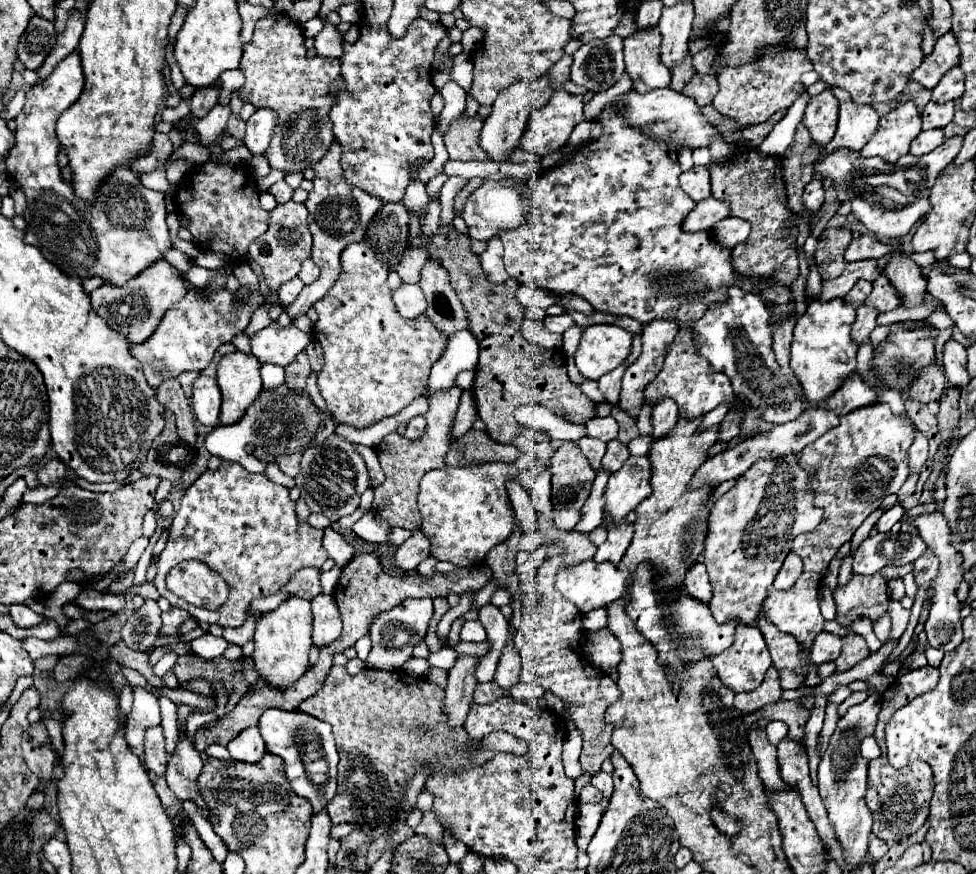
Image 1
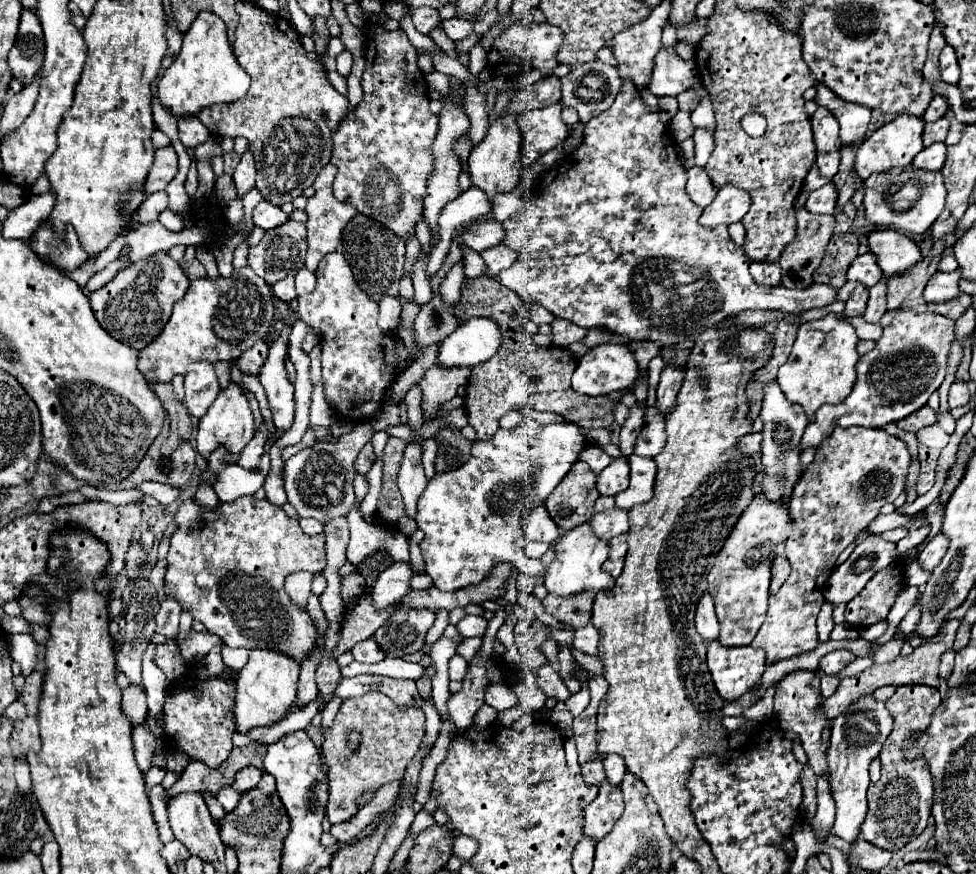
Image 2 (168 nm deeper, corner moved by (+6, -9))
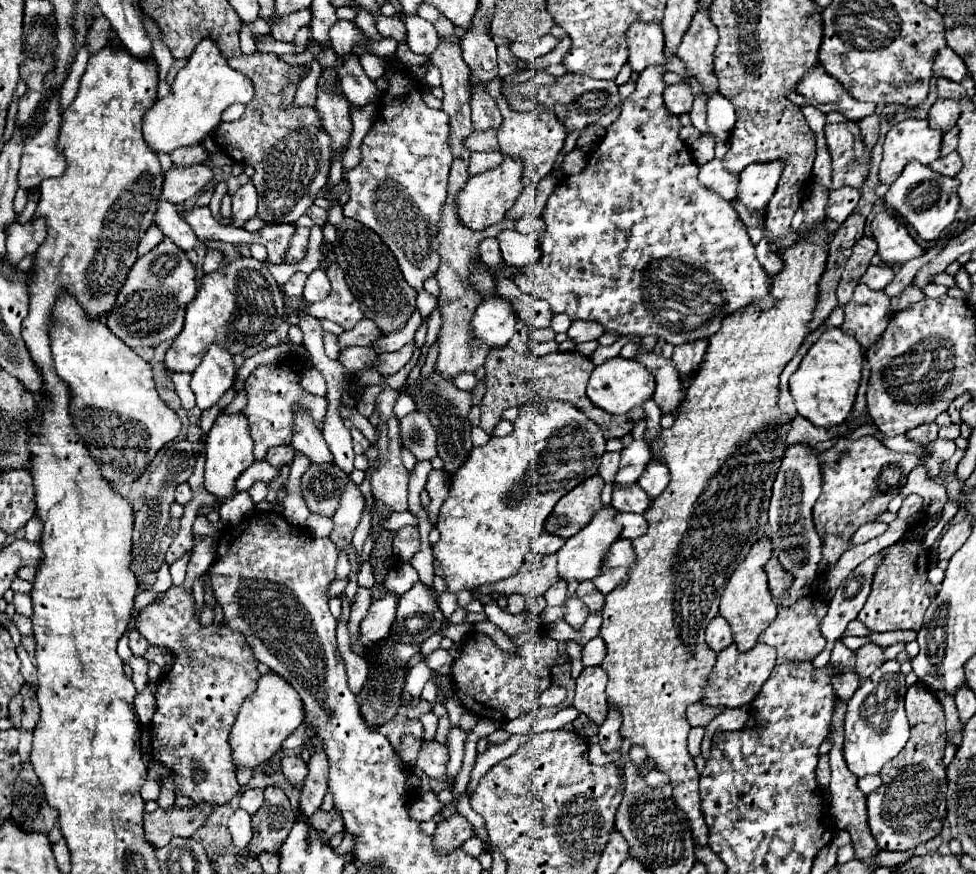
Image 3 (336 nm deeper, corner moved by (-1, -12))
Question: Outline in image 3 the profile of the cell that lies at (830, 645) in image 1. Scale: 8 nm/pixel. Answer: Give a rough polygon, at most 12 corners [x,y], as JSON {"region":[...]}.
{"region":[[875,642],[857,650],[857,672],[867,678],[885,662]]}

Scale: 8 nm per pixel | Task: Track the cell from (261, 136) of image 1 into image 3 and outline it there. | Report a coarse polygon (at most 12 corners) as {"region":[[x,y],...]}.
{"region":[[249,182],[233,194],[233,226],[257,214],[257,190]]}

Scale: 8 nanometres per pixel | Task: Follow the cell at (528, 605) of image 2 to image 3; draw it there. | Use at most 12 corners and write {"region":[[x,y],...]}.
{"region":[[597,636],[583,646],[581,662],[585,668],[601,666],[607,650]]}

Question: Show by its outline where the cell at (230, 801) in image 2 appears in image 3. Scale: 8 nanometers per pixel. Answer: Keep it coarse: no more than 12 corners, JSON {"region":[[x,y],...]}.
{"region":[[235,810],[229,832],[237,850],[245,850],[253,830],[251,816]]}

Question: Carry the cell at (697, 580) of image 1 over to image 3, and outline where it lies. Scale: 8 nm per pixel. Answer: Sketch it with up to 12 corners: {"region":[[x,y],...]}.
{"region":[[717,616],[705,630],[707,648],[721,652],[733,644],[731,628]]}

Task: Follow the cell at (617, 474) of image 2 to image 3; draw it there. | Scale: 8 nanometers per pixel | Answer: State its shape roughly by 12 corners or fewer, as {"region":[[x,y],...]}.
{"region":[[635,484],[613,490],[613,508],[643,514],[651,498]]}

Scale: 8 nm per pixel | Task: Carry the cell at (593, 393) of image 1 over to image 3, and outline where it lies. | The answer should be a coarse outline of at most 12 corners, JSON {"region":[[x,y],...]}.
{"region":[[829,232],[779,252],[655,452],[605,596],[609,704],[707,844],[685,708],[767,526]]}

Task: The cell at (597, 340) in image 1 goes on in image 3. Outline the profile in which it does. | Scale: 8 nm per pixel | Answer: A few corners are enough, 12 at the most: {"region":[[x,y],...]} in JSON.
{"region":[[611,358],[587,384],[589,400],[625,414],[655,394],[637,360]]}

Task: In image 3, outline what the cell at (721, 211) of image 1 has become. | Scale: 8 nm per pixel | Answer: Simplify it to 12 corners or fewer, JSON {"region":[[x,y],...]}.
{"region":[[785,160],[741,172],[741,204],[763,208],[775,194]]}

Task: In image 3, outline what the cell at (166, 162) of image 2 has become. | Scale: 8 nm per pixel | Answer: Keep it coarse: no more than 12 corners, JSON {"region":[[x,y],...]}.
{"region":[[207,164],[165,174],[163,198],[183,204],[211,180]]}

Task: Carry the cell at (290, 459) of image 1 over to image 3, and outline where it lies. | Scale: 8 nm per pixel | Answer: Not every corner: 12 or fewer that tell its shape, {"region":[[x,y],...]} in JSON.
{"region":[[323,334],[327,356],[339,356],[339,342],[335,334]]}

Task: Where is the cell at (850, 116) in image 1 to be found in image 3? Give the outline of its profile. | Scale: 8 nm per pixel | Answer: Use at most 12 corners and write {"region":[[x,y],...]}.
{"region":[[823,66],[799,80],[797,94],[849,120],[875,112],[855,100]]}

